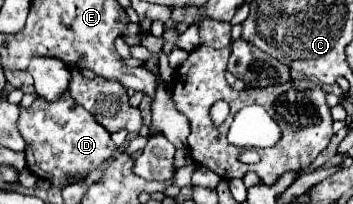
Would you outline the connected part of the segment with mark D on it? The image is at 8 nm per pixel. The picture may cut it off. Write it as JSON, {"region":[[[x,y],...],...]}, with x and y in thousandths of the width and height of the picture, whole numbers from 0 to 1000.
{"region":[[[190,451],[161,500],[133,500],[127,480],[105,471],[82,539],[59,529],[54,637],[76,696],[76,824],[99,863],[139,882],[156,922],[190,922],[235,892],[252,843],[286,824],[303,775],[320,775],[320,755],[337,735],[337,716],[314,686],[314,657],[263,578],[263,559],[212,510]]]}

